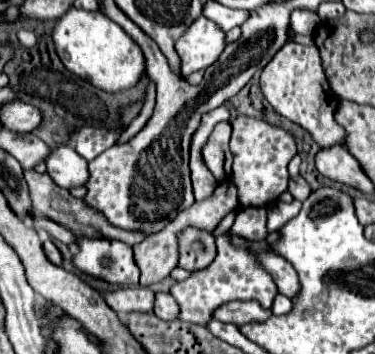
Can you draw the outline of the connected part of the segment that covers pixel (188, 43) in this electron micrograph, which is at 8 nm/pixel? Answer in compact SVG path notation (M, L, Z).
M198 17L174 43L180 57L180 75L188 77L194 71L210 67L224 51L224 33L206 17Z

